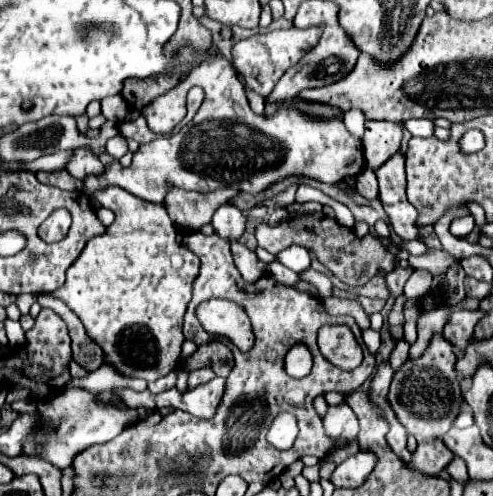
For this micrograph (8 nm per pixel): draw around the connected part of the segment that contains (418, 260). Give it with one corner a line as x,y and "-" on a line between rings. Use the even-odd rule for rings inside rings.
428,248
427,253
421,256
410,255
408,262
414,270
425,269
432,275
445,274
453,263
459,263
443,249
434,248

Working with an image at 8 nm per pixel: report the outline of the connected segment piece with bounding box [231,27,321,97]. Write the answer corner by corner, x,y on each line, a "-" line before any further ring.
311,27
311,29
285,29
285,31
271,31
271,33
261,33
261,35
253,35
249,39
237,41
231,47
231,57
233,57
233,65
237,69
237,73
243,77
243,83
253,89
255,93
267,97
267,93
271,93
273,85
279,81
279,77
293,67
307,49
315,47
321,35
321,27

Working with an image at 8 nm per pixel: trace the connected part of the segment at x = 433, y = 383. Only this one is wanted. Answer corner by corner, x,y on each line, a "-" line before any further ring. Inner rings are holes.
435,333
429,339
427,349
419,357
407,359
393,375
389,387
389,405
395,411
399,423
413,435
421,449
421,465
423,473
435,475
437,471
445,469
453,461
453,453
445,447
443,435
453,427
453,421
459,415
459,405
463,401
457,371
455,371
457,355
453,345
443,339
441,333
-
459,399
459,405
457,405

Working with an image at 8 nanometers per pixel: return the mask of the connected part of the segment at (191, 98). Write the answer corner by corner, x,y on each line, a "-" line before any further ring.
193,87
189,90
187,94
187,113
183,119
183,122
178,124
173,133
177,133
180,131
181,127
185,126
187,123
191,122
191,119
195,116
195,111
197,111
197,107
201,105
204,99
204,92
200,87

